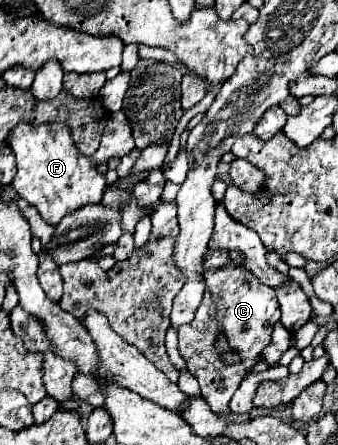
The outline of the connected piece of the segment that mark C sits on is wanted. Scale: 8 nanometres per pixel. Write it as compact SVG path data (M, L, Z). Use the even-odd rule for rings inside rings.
M208 249L202 263L202 277L206 283L204 299L196 311L192 323L182 325L178 331L178 349L184 357L188 371L200 381L202 397L208 401L214 413L228 413L228 403L242 379L262 359L264 349L272 341L272 329L280 321L280 305L272 287L260 283L248 269L242 269L230 261L230 253L224 249ZM218 335L224 335L230 347L237 351L235 363L226 365L220 359L214 343Z

